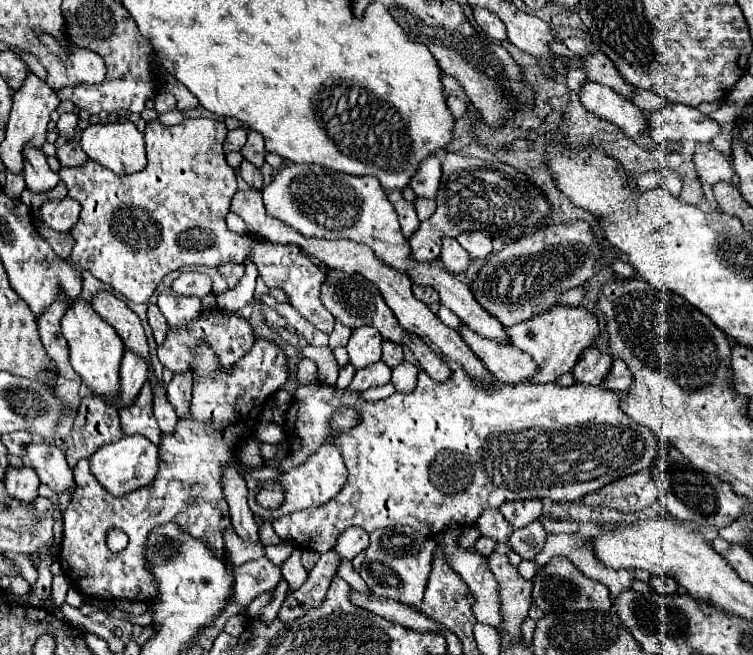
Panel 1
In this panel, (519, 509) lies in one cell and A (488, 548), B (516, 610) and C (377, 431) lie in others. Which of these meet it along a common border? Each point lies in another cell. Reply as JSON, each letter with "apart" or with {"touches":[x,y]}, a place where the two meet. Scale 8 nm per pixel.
{"A":"apart","B":"apart","C":{"touches":[520,500]}}

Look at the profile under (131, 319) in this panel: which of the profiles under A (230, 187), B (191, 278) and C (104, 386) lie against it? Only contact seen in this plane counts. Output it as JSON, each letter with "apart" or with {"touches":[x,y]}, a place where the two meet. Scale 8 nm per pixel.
{"A":{"touches":[118,295]},"B":"apart","C":{"touches":[107,323]}}

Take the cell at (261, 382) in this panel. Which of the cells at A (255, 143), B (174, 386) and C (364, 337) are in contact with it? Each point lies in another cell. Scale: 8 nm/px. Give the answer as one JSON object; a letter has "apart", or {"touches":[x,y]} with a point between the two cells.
{"A":"apart","B":{"touches":[190,396]},"C":"apart"}

